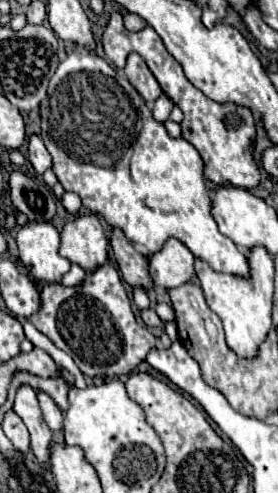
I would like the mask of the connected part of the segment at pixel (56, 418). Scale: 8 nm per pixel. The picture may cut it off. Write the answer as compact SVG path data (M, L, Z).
M37 390L37 398L39 398L41 410L43 410L43 418L45 418L47 426L51 430L59 430L61 422L63 422L63 414L57 408L57 404L53 402L53 398L49 398L49 394L41 394L41 390Z

